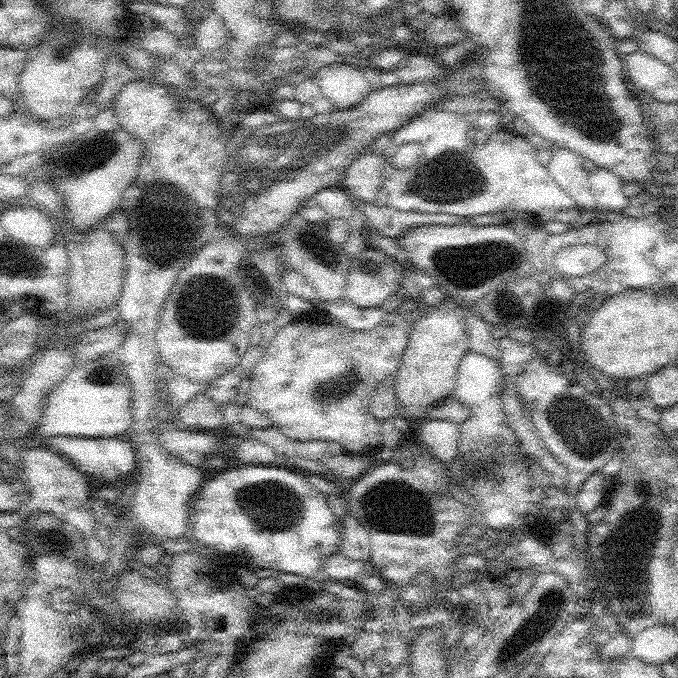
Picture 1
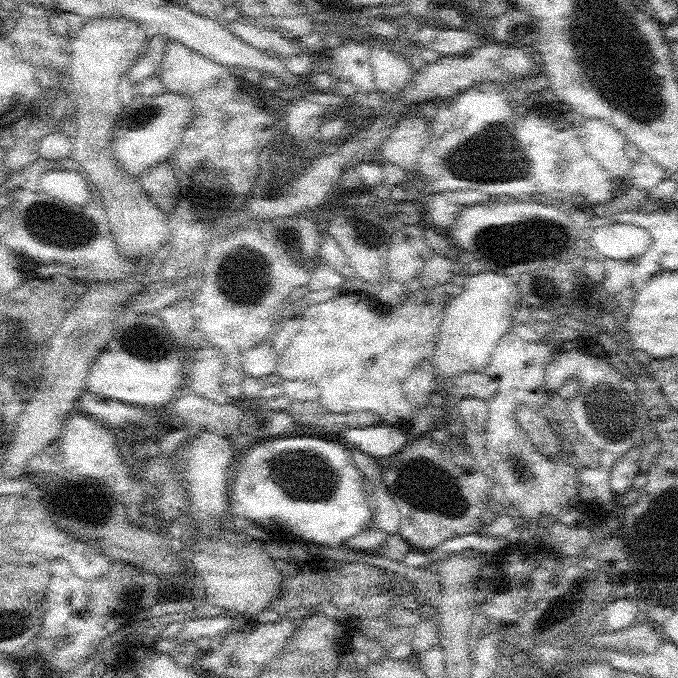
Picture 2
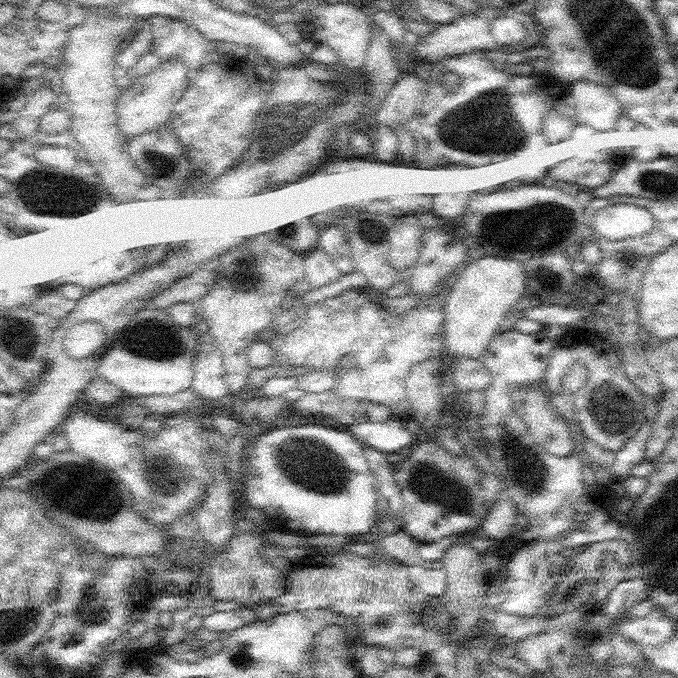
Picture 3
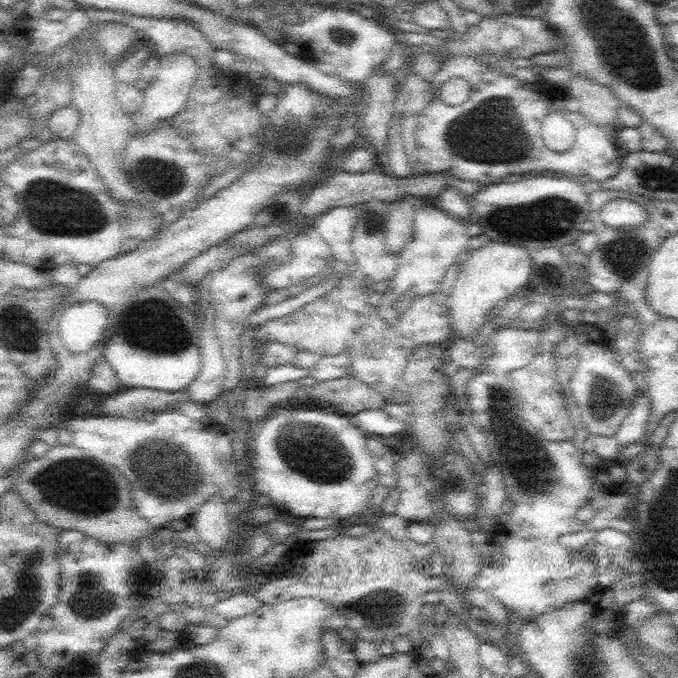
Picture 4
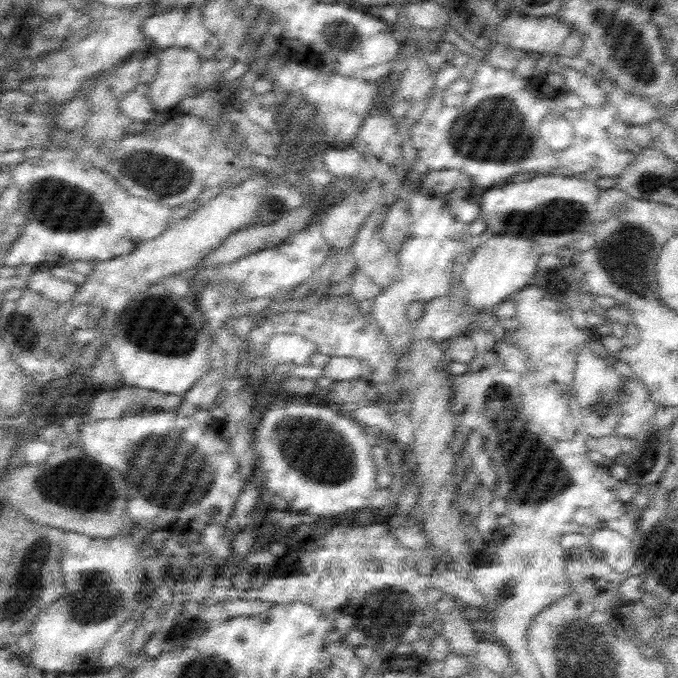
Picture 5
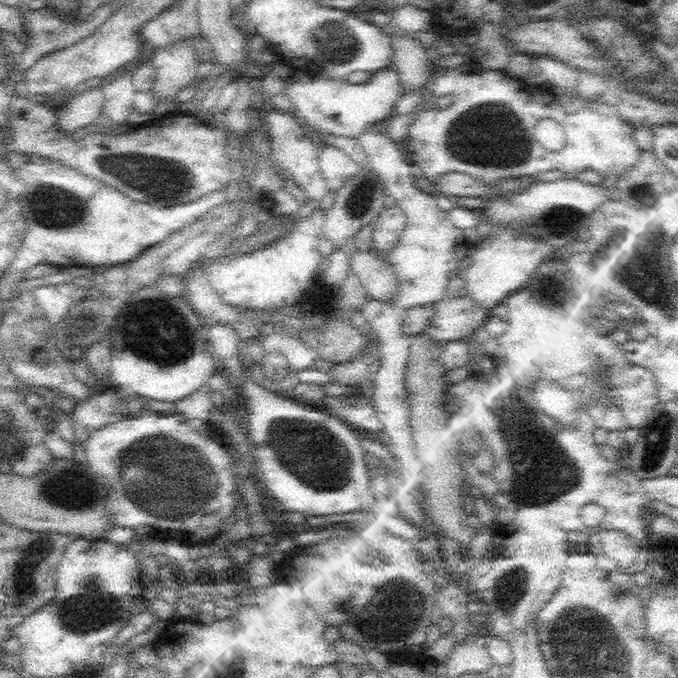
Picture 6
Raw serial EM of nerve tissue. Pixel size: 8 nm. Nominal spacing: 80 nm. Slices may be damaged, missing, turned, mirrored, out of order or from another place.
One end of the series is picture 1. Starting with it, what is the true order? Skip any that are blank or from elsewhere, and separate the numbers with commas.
1, 2, 3, 4, 5, 6

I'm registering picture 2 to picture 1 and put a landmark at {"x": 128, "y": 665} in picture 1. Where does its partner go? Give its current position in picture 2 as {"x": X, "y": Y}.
{"x": 153, "y": 632}

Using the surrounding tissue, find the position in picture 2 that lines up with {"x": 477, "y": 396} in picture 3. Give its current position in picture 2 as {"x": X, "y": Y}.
{"x": 474, "y": 403}

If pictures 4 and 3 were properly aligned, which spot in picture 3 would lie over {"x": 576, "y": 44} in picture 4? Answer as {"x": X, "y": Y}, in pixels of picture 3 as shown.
{"x": 575, "y": 38}

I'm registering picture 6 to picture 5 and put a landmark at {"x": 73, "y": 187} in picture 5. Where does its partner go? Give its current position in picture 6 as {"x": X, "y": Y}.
{"x": 67, "y": 192}

